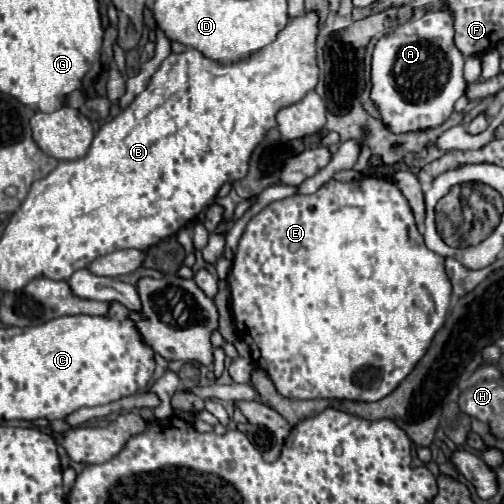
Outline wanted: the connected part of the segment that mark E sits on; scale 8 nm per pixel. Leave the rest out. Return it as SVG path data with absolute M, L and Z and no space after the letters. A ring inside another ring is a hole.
M364 177L350 183L330 179L312 195L292 195L288 199L274 201L268 207L264 207L246 225L246 231L238 243L236 257L232 261L228 285L232 293L234 323L238 333L250 345L254 363L272 377L280 395L290 399L320 399L320 397L326 399L328 397L328 399L350 399L350 401L358 401L358 399L380 401L382 397L392 393L398 387L398 383L414 369L420 357L424 357L436 331L444 325L450 303L452 303L452 285L444 271L444 257L432 253L424 245L424 239L416 229L414 213L406 197L390 179L380 179L380 177ZM372 373L378 373L376 381L370 379Z

